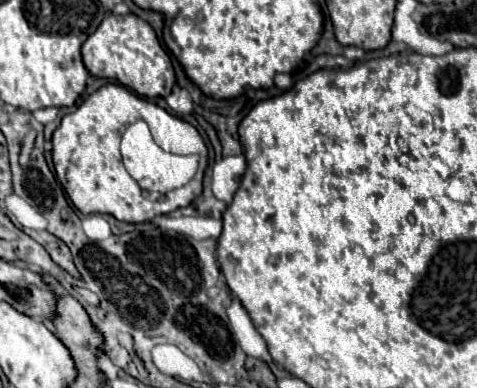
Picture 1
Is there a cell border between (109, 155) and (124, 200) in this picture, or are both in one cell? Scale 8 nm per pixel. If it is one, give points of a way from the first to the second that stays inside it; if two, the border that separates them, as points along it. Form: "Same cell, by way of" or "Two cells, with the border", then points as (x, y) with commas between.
Same cell, by way of (121, 178)

